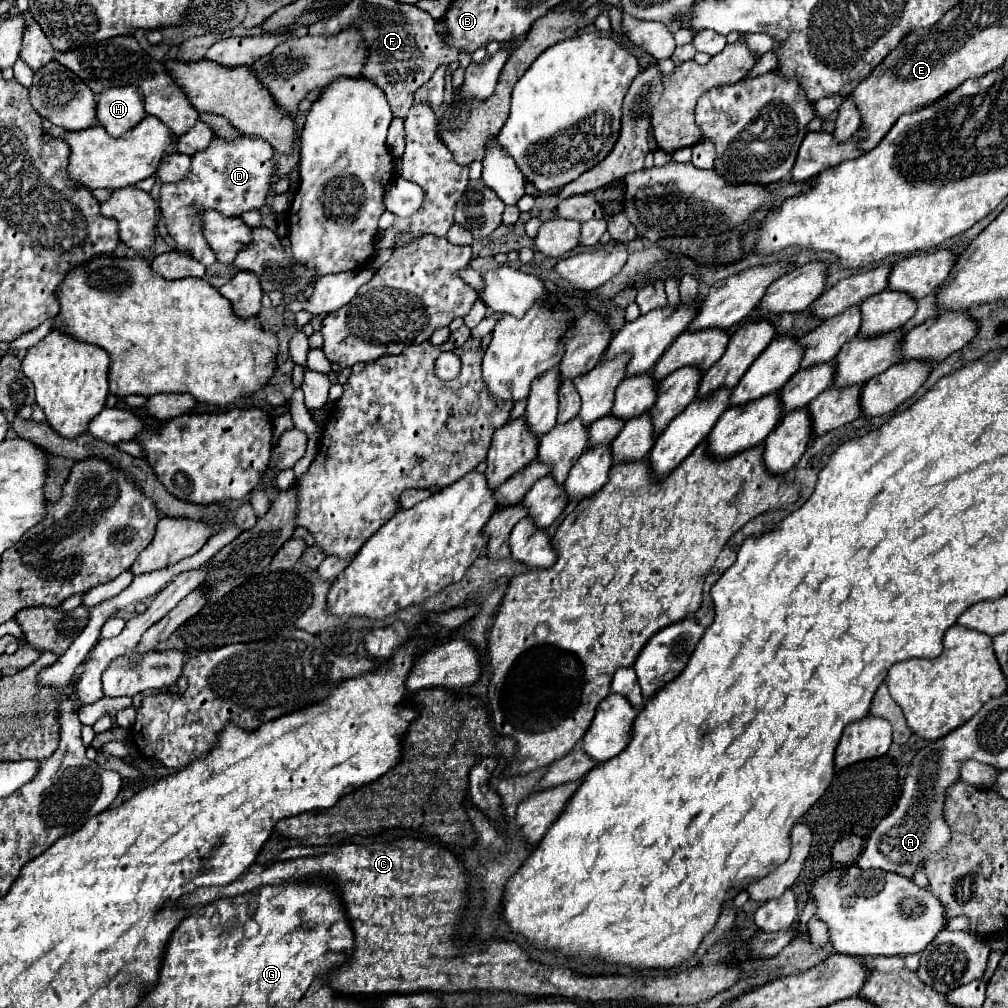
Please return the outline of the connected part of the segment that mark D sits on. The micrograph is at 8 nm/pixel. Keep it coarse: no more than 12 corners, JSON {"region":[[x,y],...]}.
{"region":[[215,137],[185,181],[161,187],[159,209],[177,253],[205,267],[215,253],[197,211],[259,209],[273,147]]}

